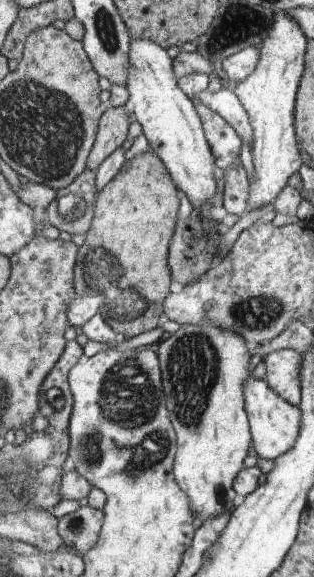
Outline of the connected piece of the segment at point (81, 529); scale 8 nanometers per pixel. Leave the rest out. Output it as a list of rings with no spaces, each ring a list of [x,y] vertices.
[[[88,505],[66,514],[59,520],[59,532],[67,549],[74,549],[82,555],[92,551],[104,529],[105,511]]]

